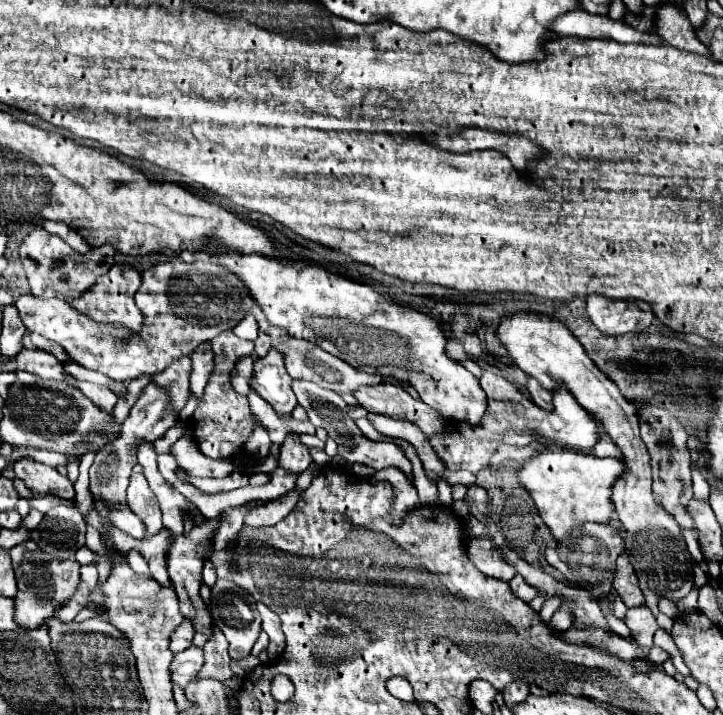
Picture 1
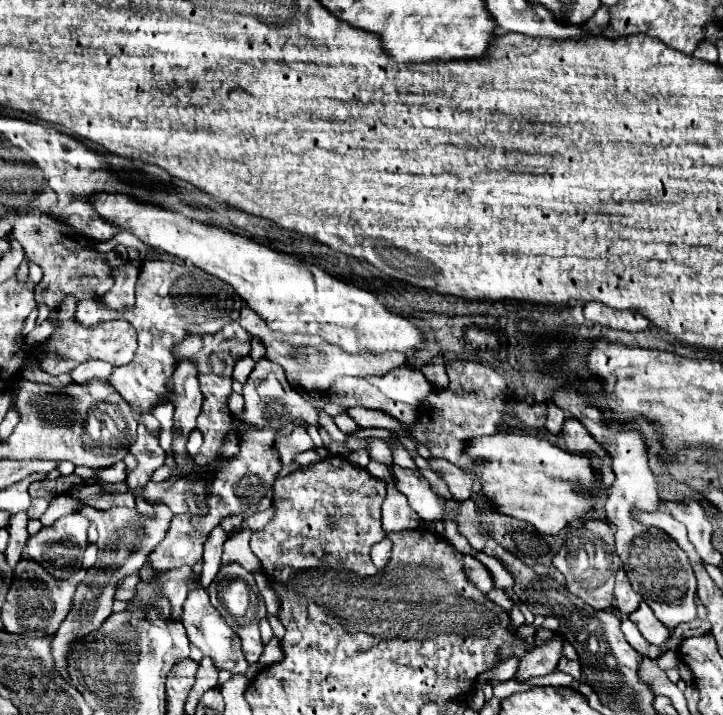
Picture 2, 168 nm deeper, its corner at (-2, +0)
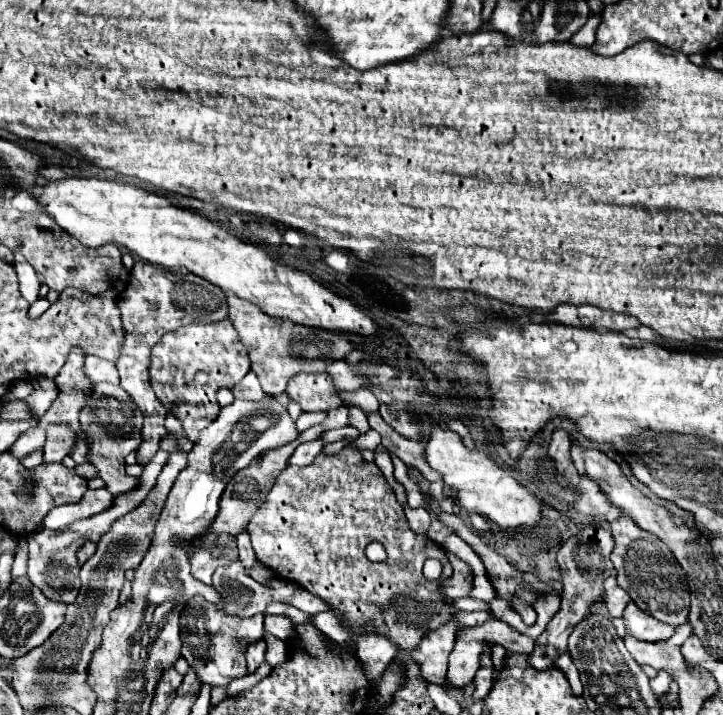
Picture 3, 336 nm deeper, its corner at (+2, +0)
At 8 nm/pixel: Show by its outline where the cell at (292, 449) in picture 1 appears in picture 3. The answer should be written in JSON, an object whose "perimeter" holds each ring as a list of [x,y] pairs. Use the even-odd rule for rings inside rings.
{"perimeter":[[[192,597],[180,613],[180,637],[182,637],[182,657],[196,671],[202,685],[226,687],[232,679],[244,677],[246,671],[246,645],[260,641],[264,635],[264,615],[254,615],[250,619],[224,613],[220,607],[204,601],[202,597]],[[196,649],[206,651],[208,659],[196,657]]]}

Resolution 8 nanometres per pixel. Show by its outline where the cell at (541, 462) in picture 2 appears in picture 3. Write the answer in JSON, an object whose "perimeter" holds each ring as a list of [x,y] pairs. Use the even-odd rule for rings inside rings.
{"perimeter":[[[434,425],[424,451],[428,465],[442,475],[444,497],[452,497],[460,505],[460,509],[466,509],[468,513],[476,511],[498,523],[500,527],[538,523],[540,501],[524,485],[520,485],[512,473],[498,467],[490,457],[480,451],[470,453],[454,431],[444,431]]]}

